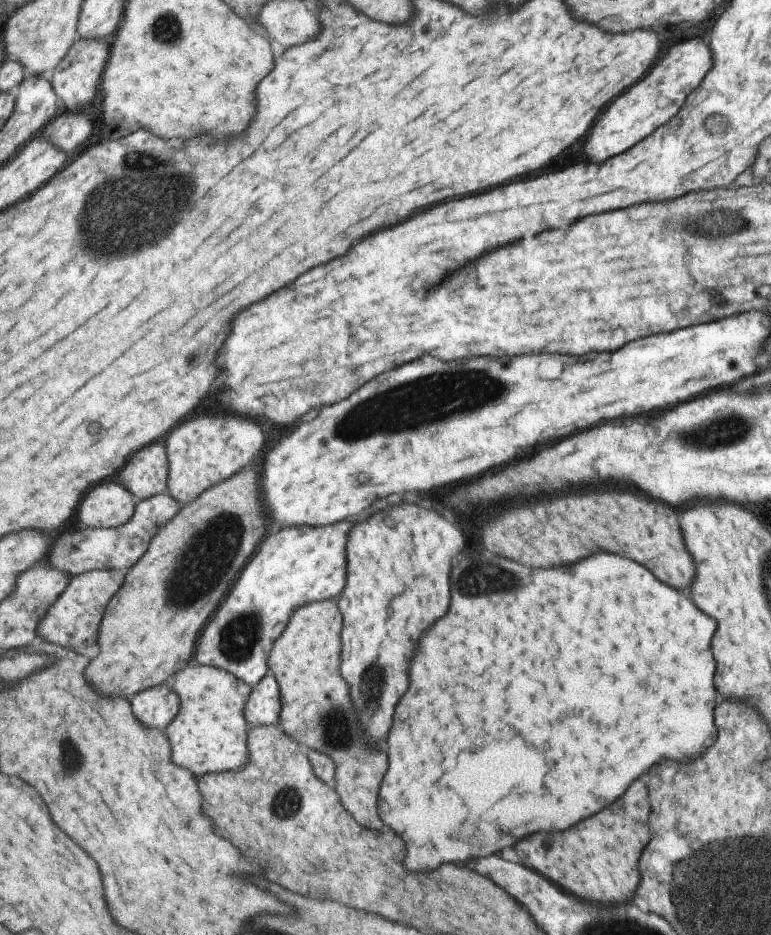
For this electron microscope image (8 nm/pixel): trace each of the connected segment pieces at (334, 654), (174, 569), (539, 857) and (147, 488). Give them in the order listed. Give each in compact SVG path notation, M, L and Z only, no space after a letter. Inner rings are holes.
M335 600L315 602L303 606L287 626L287 632L275 642L271 652L269 670L275 672L281 692L283 692L283 714L279 726L297 742L303 750L319 750L335 760L337 764L337 794L341 796L345 808L359 820L365 828L373 832L383 832L387 828L379 814L379 792L381 782L387 774L387 744L371 746L365 738L361 722L357 722L357 710L351 698L351 686L345 688L345 678L341 676L341 630L343 630L343 610L335 606Z
M257 466L239 472L233 480L207 490L193 504L183 506L179 516L171 520L153 540L151 550L143 560L127 572L123 588L111 600L107 616L101 626L99 646L101 652L93 658L91 668L87 668L87 680L99 688L101 696L123 696L133 700L141 692L151 688L171 684L179 672L181 662L189 662L197 636L205 622L217 610L221 600L231 588L231 582L239 578L247 560L255 552L259 540L267 534L267 518L259 502L259 474ZM197 582L219 582L215 586L205 586Z
M641 780L629 784L623 792L623 800L615 800L611 808L603 808L595 816L583 820L583 824L575 824L575 828L567 828L567 832L541 832L539 836L531 836L517 844L519 856L523 864L551 876L561 888L579 896L581 900L591 902L635 902L635 890L639 884L639 858L643 848L651 842L651 834L647 830L647 788ZM589 828L593 828L593 836L585 838Z
M163 442L151 444L137 452L123 468L119 480L127 486L127 490L135 496L137 502L149 500L169 490L171 462Z

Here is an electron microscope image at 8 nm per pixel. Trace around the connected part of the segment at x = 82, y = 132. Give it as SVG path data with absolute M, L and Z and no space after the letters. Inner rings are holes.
M61 112L45 130L43 130L43 140L45 142L55 142L63 152L75 154L79 146L87 142L87 138L93 132L93 122L85 114L67 114Z

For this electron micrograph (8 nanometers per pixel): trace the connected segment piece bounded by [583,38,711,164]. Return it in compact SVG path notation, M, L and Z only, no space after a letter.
M691 38L669 48L645 78L627 88L623 96L619 96L619 100L615 100L615 104L611 104L611 108L607 108L607 112L595 120L595 128L591 128L583 144L585 156L591 162L601 164L603 160L611 160L619 152L625 152L627 148L639 144L639 140L643 140L647 134L651 136L657 126L665 124L677 114L685 96L701 84L707 68L711 68L709 50L699 38Z

